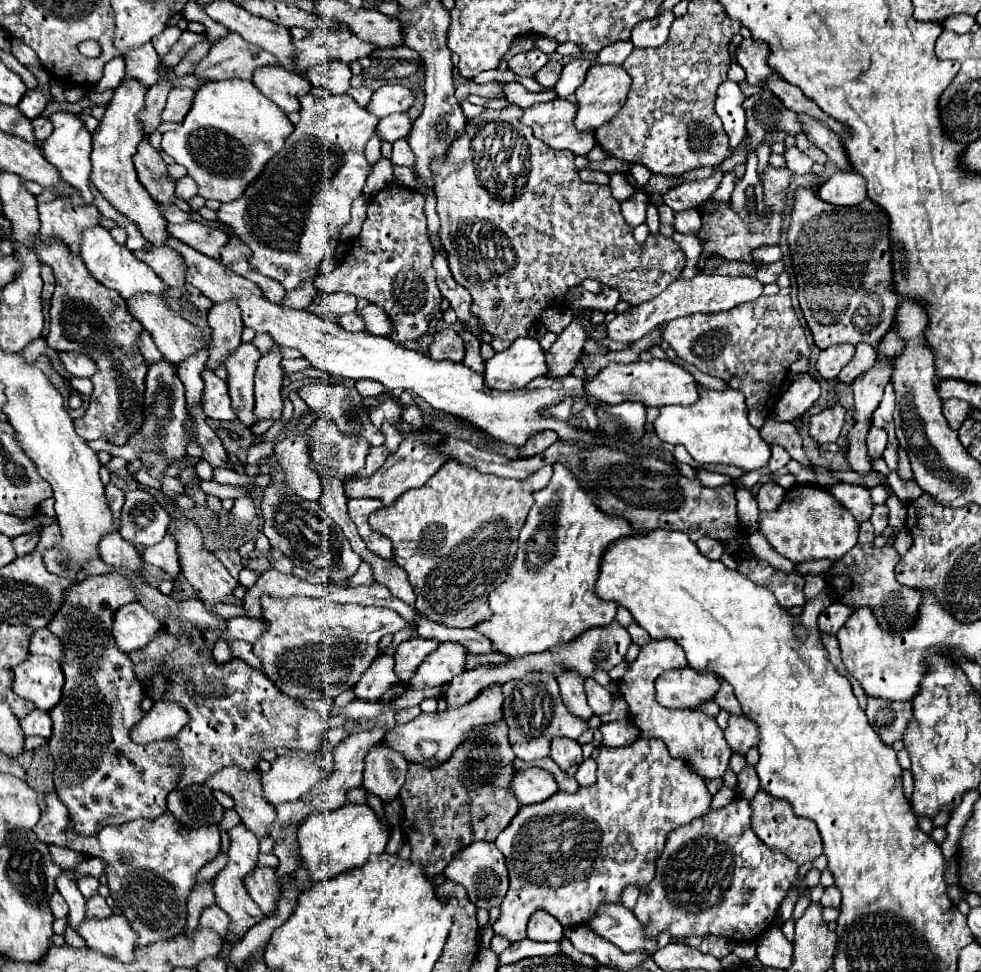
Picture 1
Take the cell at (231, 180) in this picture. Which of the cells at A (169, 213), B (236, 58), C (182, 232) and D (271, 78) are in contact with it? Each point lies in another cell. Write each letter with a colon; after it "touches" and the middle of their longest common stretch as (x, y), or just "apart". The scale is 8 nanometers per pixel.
A: apart
B: touches (230, 78)
C: apart
D: touches (268, 98)

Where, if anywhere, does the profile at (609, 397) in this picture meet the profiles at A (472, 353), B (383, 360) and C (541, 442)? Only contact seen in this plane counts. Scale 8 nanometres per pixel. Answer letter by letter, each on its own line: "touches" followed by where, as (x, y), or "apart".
A: apart
B: touches (583, 389)
C: apart

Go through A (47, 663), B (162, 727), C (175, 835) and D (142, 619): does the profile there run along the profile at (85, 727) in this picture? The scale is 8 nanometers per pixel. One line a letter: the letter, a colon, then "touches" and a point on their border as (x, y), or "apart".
A: touches (62, 687)
B: touches (148, 741)
C: touches (103, 826)
D: touches (113, 627)

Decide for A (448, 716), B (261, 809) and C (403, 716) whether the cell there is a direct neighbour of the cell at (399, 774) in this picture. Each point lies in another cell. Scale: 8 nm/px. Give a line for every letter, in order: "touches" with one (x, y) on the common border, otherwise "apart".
A: touches (396, 751)
B: apart
C: apart

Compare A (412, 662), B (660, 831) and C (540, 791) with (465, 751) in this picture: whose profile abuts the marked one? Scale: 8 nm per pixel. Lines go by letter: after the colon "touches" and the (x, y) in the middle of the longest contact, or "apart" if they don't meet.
A: apart
B: touches (507, 824)
C: touches (512, 791)

